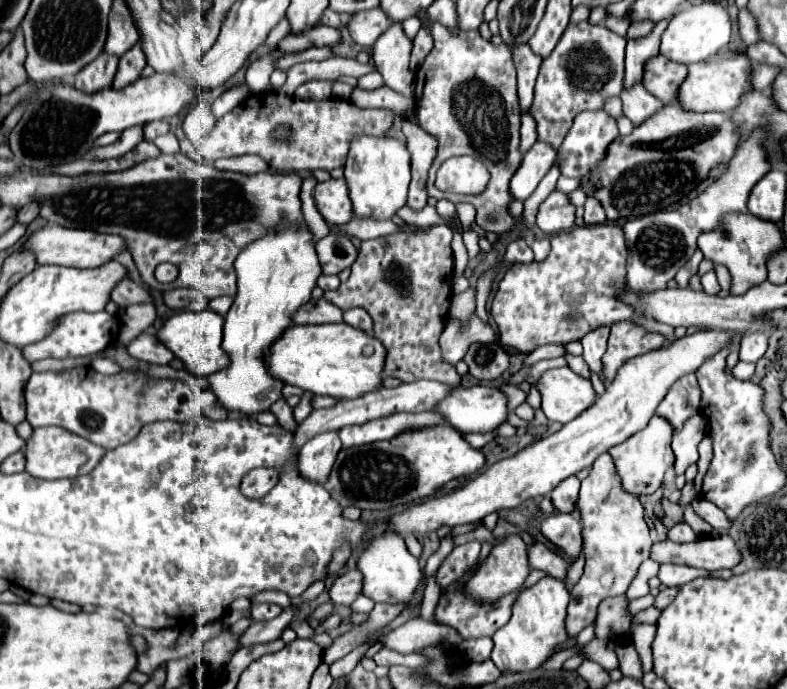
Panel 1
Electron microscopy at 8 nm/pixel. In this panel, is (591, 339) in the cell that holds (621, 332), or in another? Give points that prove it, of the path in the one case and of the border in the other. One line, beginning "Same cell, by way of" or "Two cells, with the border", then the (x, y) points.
Two cells, with the border (607, 383), (604, 375), (602, 359), (605, 355), (605, 352), (607, 351), (607, 340), (609, 337), (610, 327)

